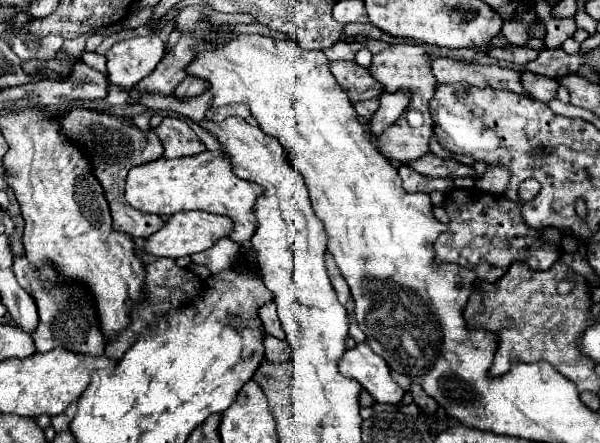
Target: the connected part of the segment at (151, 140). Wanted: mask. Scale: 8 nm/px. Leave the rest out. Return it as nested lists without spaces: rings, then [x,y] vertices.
[[[75,108],[65,116],[61,114],[59,124],[61,124],[63,136],[71,138],[73,142],[77,142],[79,146],[83,146],[89,152],[89,158],[93,160],[93,170],[95,170],[97,178],[101,180],[105,194],[107,194],[107,200],[109,200],[109,208],[111,208],[111,216],[113,216],[113,228],[127,232],[131,236],[141,236],[141,238],[147,238],[147,236],[155,234],[157,230],[161,230],[165,224],[161,216],[137,212],[125,200],[127,172],[133,166],[157,160],[163,154],[161,142],[157,140],[155,132],[149,130],[145,134],[135,124],[123,124],[119,116],[111,116],[111,114],[103,114],[103,112],[95,112],[95,110],[87,110],[87,108]]]

